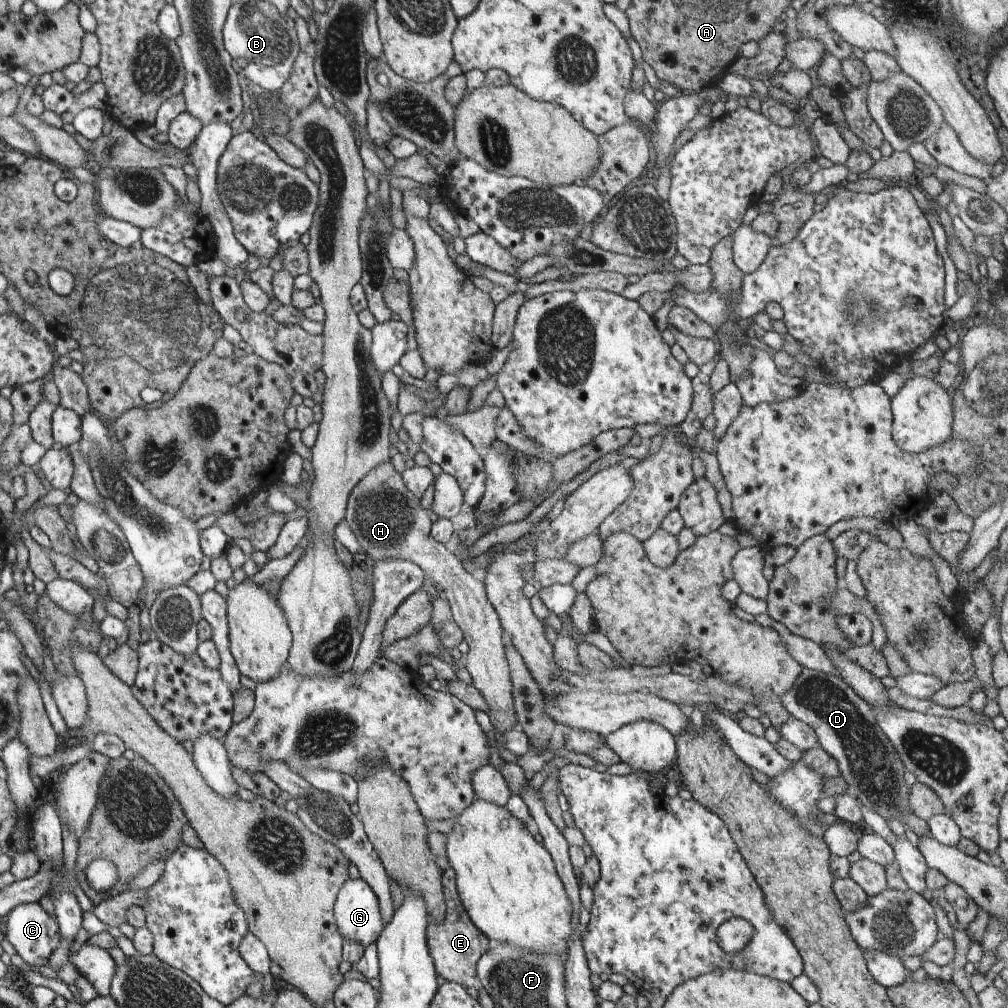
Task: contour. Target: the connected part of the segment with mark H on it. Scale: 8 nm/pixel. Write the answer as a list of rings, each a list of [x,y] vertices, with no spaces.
[[[388,461],[388,464],[379,464],[370,471],[351,492],[345,519],[364,554],[372,560],[410,561],[424,571],[426,578],[432,578],[440,586],[449,602],[454,622],[460,627],[463,640],[468,644],[466,662],[463,665],[472,677],[472,684],[486,701],[487,714],[496,732],[507,733],[518,728],[518,722],[505,655],[505,635],[499,615],[487,599],[484,584],[464,570],[462,560],[452,548],[430,536],[428,515],[428,512],[422,510],[420,500],[414,498],[414,493],[404,484],[403,476]]]

